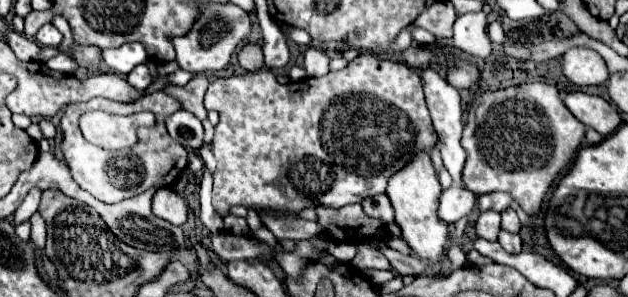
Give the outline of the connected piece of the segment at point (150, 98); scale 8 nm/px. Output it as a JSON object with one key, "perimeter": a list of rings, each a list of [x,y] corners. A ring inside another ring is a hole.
{"perimeter":[[[155,91],[131,105],[119,105],[107,99],[91,99],[87,103],[73,103],[65,107],[63,119],[61,119],[61,131],[63,131],[63,143],[61,143],[61,151],[65,157],[65,163],[73,175],[73,179],[77,181],[77,185],[85,191],[89,191],[95,199],[103,201],[103,203],[119,203],[123,199],[135,197],[151,187],[163,187],[171,181],[177,181],[187,167],[187,151],[183,145],[179,145],[177,141],[173,141],[165,129],[165,117],[175,113],[181,107],[181,103],[163,93],[163,91]],[[93,109],[101,109],[107,113],[119,113],[119,115],[131,115],[131,113],[139,113],[139,111],[151,111],[155,115],[155,125],[151,129],[145,129],[143,133],[139,133],[139,141],[131,147],[131,151],[117,151],[117,153],[109,153],[101,147],[93,147],[89,143],[85,143],[83,135],[79,133],[79,115],[85,111],[93,111]]]}

